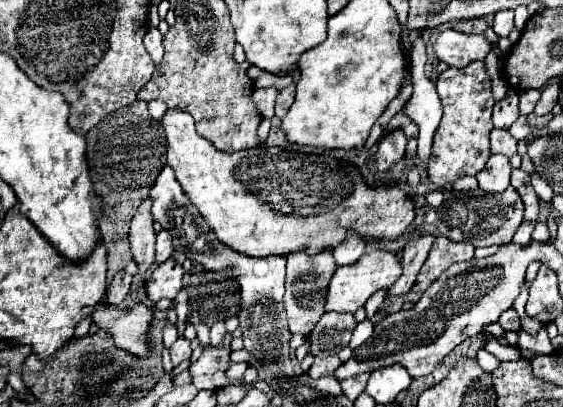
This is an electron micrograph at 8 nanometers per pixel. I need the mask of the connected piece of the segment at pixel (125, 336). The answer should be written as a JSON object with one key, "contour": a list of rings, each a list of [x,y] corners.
{"contour":[[[102,304],[92,314],[92,324],[108,334],[108,340],[134,356],[148,354],[148,324],[152,320],[152,308],[136,304],[134,308],[118,308]]]}

